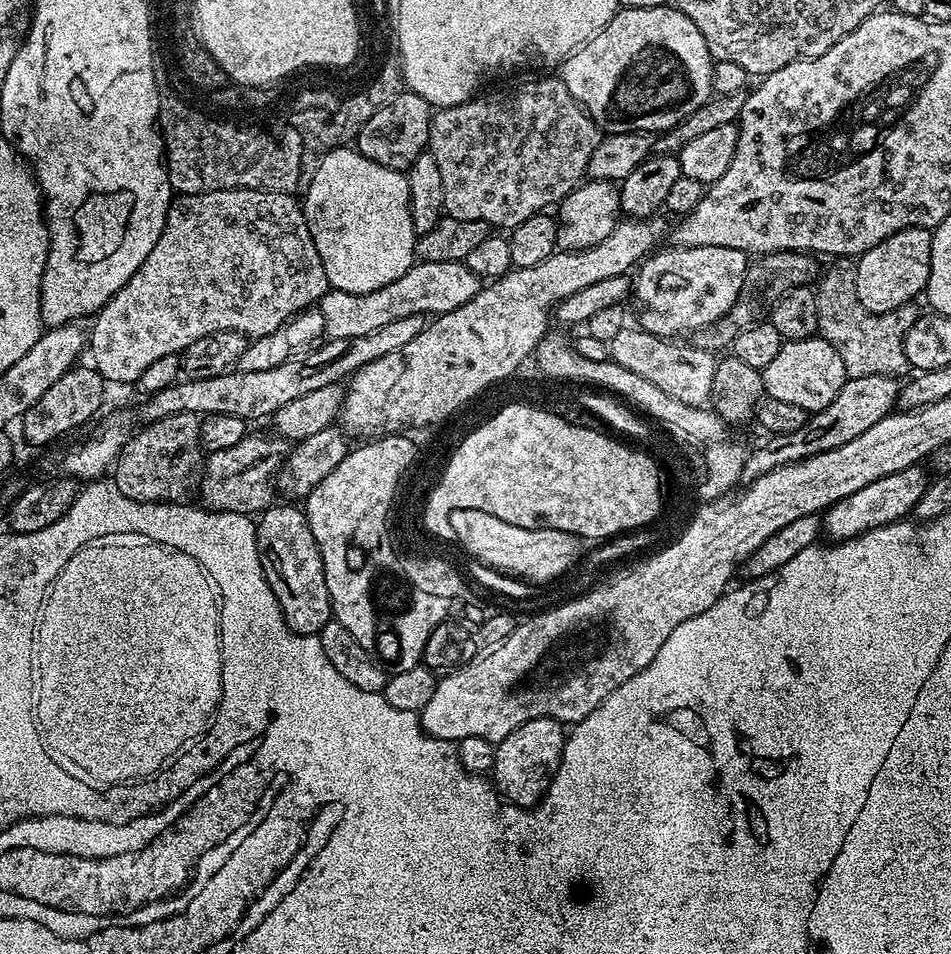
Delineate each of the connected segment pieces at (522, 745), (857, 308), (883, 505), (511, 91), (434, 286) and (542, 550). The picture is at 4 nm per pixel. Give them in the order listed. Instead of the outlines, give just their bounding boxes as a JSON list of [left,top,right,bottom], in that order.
[[490,716,565,808],[814,258,921,380],[823,466,930,542],[427,74,602,230],[318,260,481,339],[446,508,605,586]]

